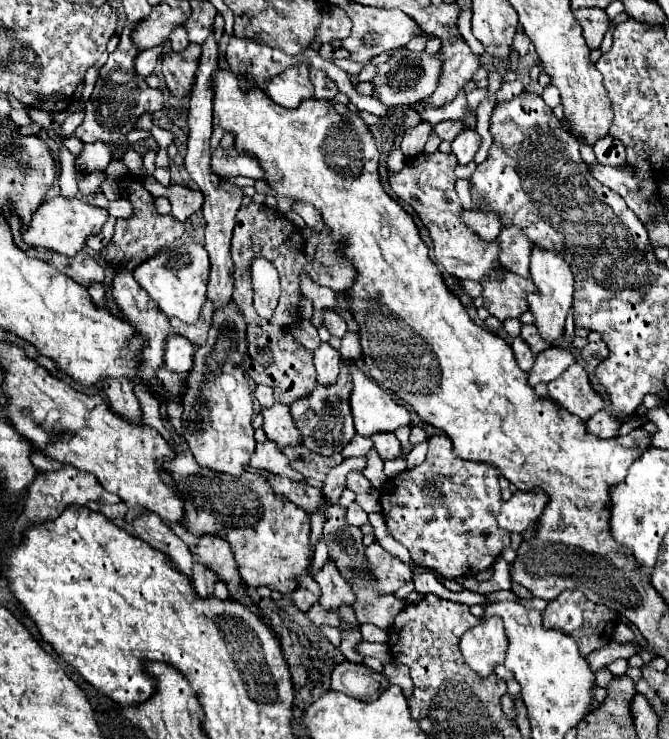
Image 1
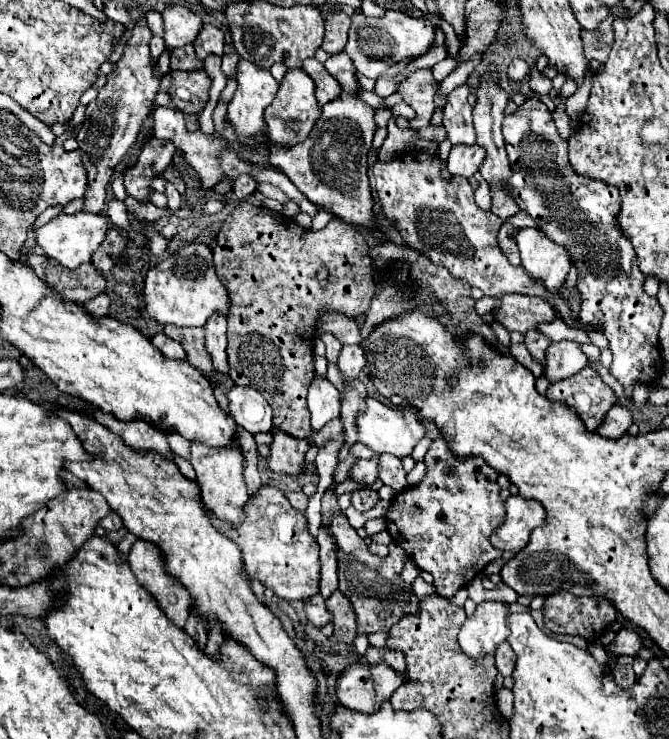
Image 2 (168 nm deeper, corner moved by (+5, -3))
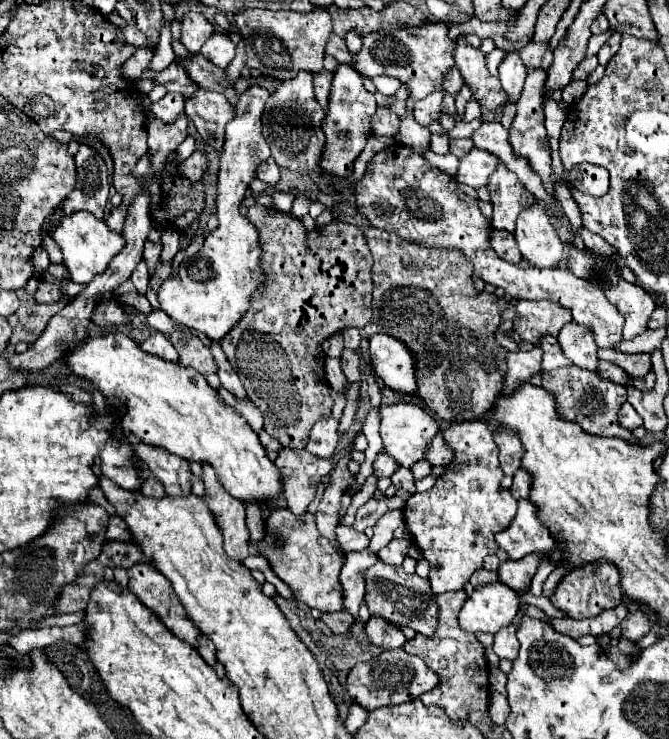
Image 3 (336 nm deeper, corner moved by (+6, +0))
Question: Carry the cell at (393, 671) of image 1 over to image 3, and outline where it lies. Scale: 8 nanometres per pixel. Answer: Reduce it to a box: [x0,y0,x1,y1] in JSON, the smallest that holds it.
[364,616,406,650]

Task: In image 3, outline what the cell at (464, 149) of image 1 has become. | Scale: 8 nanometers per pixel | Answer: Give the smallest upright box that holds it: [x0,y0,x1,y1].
[456,148,498,188]

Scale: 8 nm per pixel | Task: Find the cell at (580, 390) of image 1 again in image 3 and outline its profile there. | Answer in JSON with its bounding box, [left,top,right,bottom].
[542,366,636,442]

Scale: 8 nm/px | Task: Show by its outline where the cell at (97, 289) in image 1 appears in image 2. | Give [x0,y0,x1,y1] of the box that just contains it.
[83,293,109,317]

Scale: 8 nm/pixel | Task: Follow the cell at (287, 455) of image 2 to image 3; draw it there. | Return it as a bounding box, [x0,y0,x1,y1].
[274,448,334,514]

